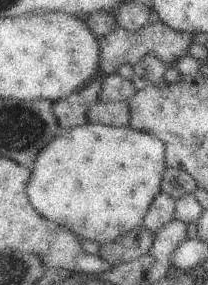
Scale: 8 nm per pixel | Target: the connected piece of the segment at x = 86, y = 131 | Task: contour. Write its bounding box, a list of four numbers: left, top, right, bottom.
[29,122,170,244]

